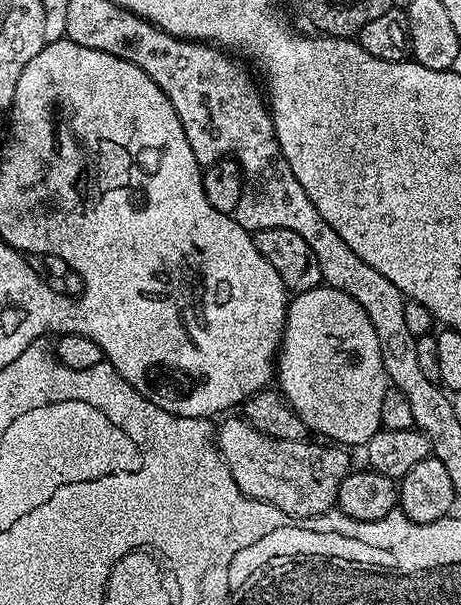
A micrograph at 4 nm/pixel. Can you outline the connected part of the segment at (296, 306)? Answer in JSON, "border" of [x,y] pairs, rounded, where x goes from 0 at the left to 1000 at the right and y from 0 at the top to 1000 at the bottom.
{"border":[[[701,468],[677,481],[636,486],[627,493],[620,507],[620,539],[612,549],[612,569],[603,572],[603,587],[599,592],[599,636],[607,645],[612,656],[623,668],[638,676],[642,686],[664,701],[666,711],[675,717],[692,716],[692,724],[714,726],[742,739],[761,739],[759,736],[792,737],[794,731],[807,726],[811,719],[829,707],[824,693],[824,664],[833,660],[833,646],[842,641],[842,625],[833,613],[833,600],[824,587],[824,567],[816,560],[816,547],[781,501],[772,501],[768,491],[746,488],[746,481],[720,478],[714,471]]]}

